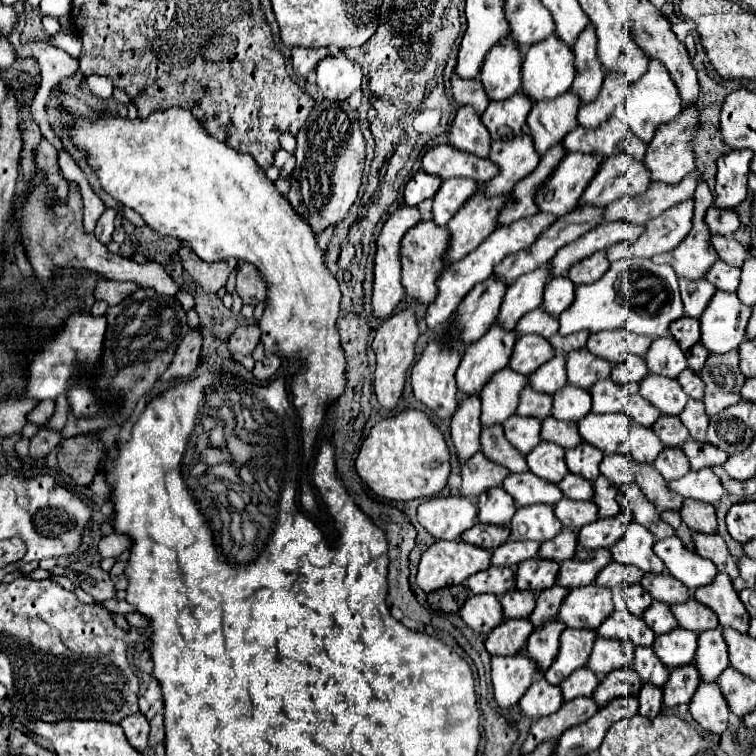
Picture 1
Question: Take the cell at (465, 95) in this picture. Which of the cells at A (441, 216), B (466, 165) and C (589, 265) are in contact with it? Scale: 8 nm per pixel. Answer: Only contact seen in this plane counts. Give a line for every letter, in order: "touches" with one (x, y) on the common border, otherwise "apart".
A: apart
B: apart
C: apart

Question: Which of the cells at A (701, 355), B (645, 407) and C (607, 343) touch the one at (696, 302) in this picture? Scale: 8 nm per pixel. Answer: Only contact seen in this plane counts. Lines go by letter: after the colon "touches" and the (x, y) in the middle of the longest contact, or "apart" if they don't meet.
A: apart
B: apart
C: apart

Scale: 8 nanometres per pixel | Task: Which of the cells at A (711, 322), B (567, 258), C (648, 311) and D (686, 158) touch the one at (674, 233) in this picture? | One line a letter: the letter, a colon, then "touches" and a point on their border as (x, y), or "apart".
A: apart
B: touches (639, 235)
C: touches (639, 256)
D: apart

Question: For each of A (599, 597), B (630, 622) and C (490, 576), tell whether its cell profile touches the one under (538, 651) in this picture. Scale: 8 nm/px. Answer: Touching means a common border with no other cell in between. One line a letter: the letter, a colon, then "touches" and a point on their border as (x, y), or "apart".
A: touches (561, 621)
B: apart
C: apart

